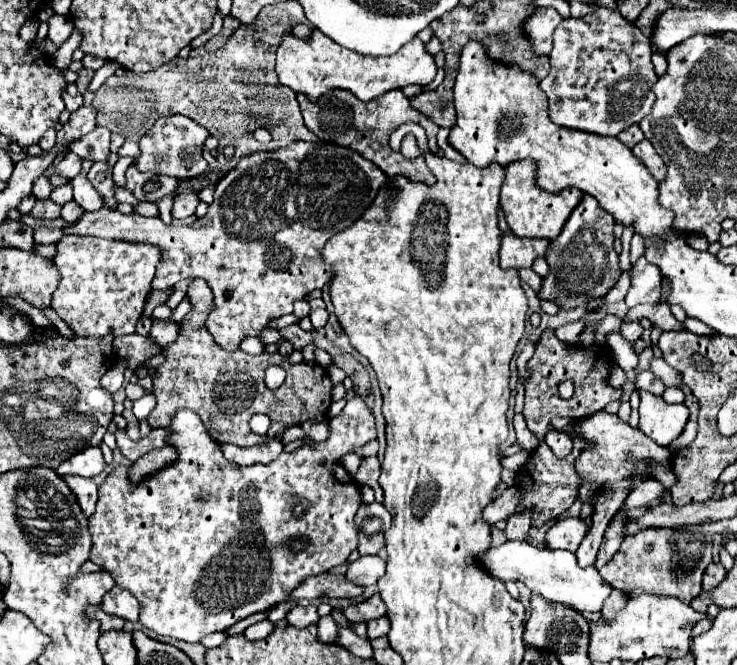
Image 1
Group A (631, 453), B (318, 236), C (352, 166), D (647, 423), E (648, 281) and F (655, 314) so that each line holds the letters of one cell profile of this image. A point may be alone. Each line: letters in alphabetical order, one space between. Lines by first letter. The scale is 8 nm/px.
A
B C
D
E
F

